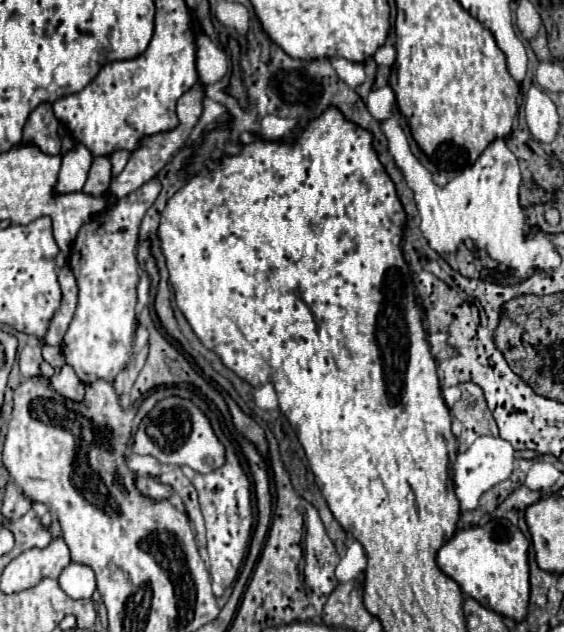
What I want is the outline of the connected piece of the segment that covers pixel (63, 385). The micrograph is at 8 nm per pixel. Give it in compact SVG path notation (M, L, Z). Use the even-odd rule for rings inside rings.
M65 365L65 368L53 375L49 379L49 385L53 391L57 391L59 395L63 395L65 399L71 399L75 403L83 401L83 397L85 397L85 385L81 383L81 379L75 375L69 365Z

